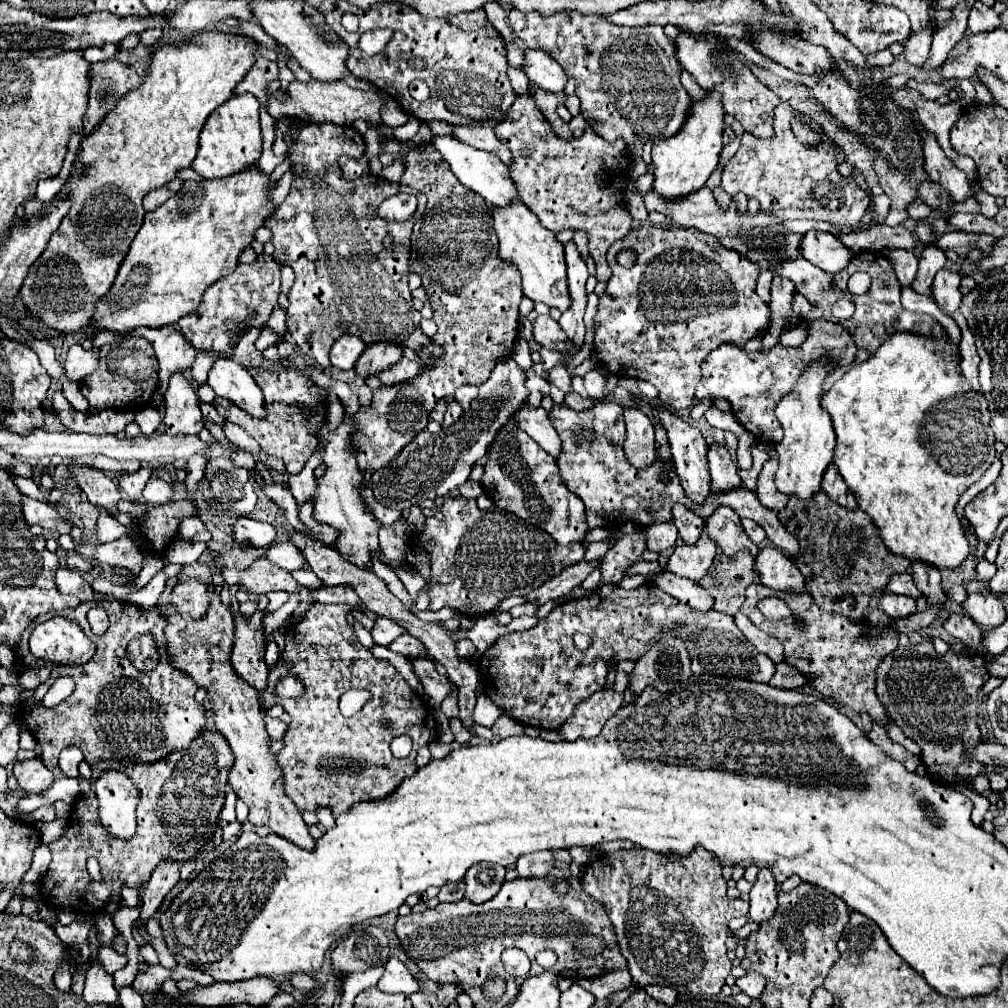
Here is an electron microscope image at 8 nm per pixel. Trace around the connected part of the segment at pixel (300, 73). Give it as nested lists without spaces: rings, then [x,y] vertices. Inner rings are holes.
[[[292,56],[288,57],[287,66],[294,74],[296,80],[305,83],[310,81],[310,74],[304,70]]]

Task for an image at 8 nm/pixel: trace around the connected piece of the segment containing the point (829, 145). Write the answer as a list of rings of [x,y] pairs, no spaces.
[[[780,102],[774,108],[774,138],[760,140],[752,134],[742,134],[738,152],[726,162],[722,172],[722,188],[732,196],[736,192],[744,192],[760,202],[760,210],[778,216],[780,220],[790,218],[810,218],[810,220],[824,220],[830,224],[844,224],[858,228],[862,216],[868,210],[866,192],[860,190],[852,178],[844,178],[836,172],[836,154],[840,152],[834,142],[826,142],[820,148],[806,148],[802,146],[792,130],[790,122],[794,118],[804,118],[812,124],[818,132],[820,126],[810,118],[796,112],[786,102]]]

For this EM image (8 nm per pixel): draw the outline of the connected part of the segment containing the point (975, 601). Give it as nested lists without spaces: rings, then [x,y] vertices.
[[[970,580],[966,582],[968,598],[962,602],[964,612],[980,626],[980,628],[996,628],[1004,624],[1006,610],[1002,606],[1002,600],[994,596],[994,592],[986,590],[986,582]]]

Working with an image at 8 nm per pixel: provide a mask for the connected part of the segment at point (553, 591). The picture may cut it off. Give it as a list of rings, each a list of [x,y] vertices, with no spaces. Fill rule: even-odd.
[[[596,558],[596,560],[580,560],[578,564],[574,564],[572,568],[564,568],[558,576],[550,578],[546,584],[542,584],[540,588],[532,590],[528,594],[528,602],[534,602],[538,600],[540,604],[548,602],[548,600],[556,600],[556,598],[562,598],[566,594],[572,592],[574,586],[580,586],[582,580],[594,570],[598,568],[602,562],[602,558]]]

